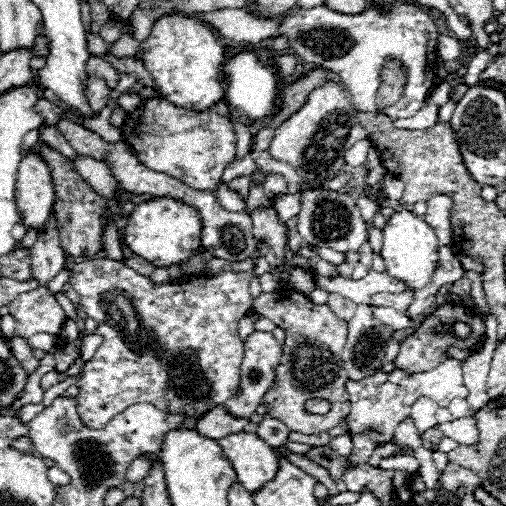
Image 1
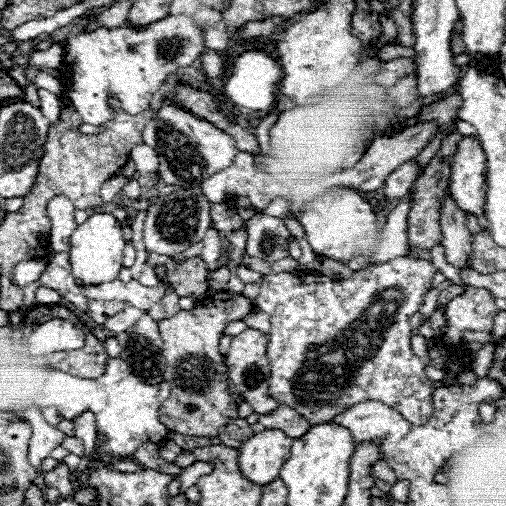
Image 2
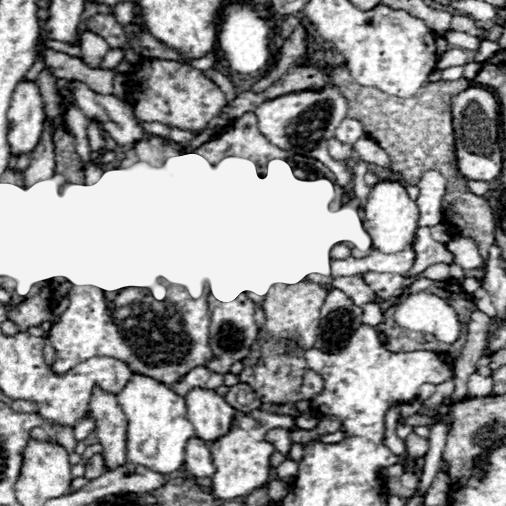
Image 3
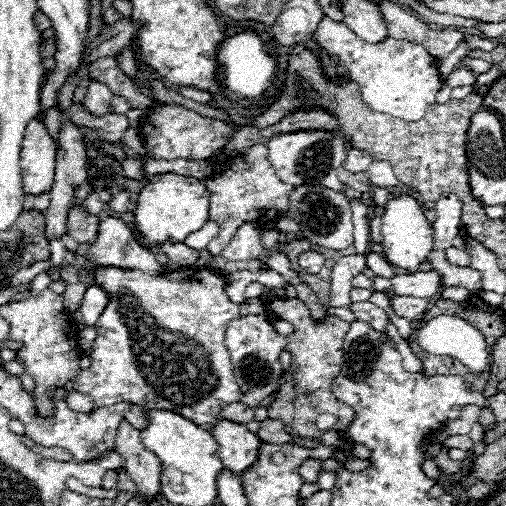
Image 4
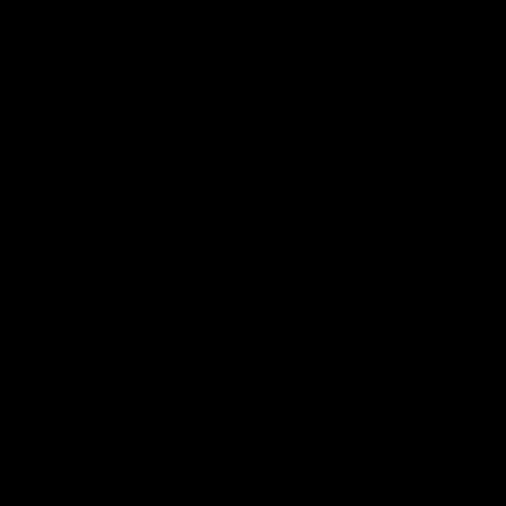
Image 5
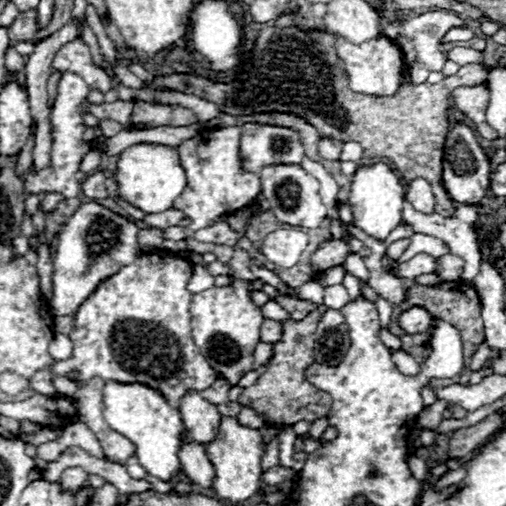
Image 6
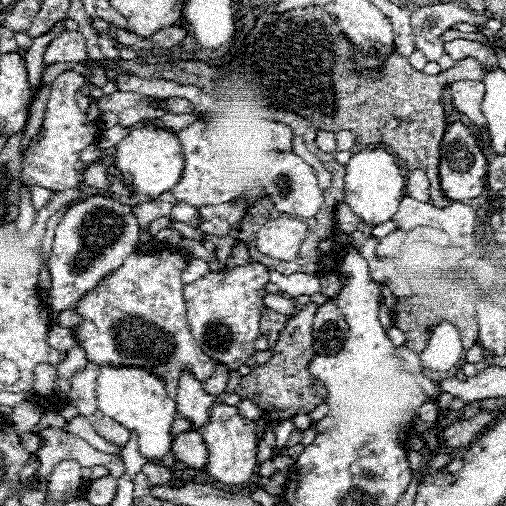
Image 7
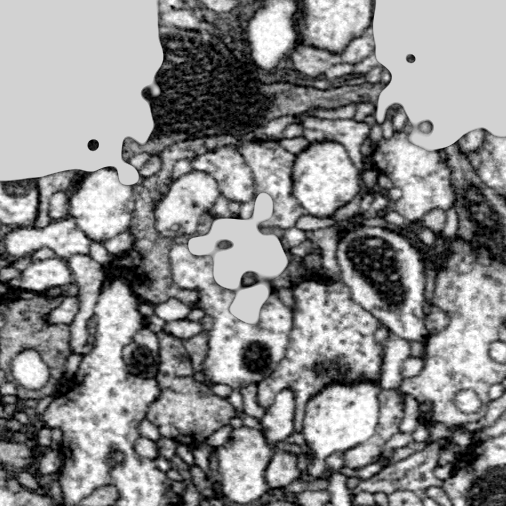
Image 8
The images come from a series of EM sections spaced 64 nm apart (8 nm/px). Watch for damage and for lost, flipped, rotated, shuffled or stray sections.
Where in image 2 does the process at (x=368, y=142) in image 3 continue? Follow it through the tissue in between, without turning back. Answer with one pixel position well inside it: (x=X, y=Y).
(x=114, y=184)

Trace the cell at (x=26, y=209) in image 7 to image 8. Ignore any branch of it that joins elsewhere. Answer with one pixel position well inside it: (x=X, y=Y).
(x=449, y=230)

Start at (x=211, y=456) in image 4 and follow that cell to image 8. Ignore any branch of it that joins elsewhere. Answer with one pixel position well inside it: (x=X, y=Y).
(x=338, y=417)

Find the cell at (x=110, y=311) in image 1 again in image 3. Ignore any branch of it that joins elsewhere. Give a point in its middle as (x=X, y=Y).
(x=142, y=300)

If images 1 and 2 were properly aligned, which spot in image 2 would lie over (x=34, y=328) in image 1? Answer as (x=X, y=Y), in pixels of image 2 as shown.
(x=473, y=324)

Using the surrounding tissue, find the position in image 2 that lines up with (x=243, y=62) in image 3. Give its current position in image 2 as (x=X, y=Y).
(x=255, y=97)

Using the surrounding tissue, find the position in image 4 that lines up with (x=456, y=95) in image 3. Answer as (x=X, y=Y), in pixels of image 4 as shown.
(x=465, y=116)

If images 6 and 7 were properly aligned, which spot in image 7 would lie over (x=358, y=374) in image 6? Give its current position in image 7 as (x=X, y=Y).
(x=355, y=365)

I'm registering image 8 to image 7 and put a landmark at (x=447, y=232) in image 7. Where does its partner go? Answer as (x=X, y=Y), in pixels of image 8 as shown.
(x=28, y=253)

